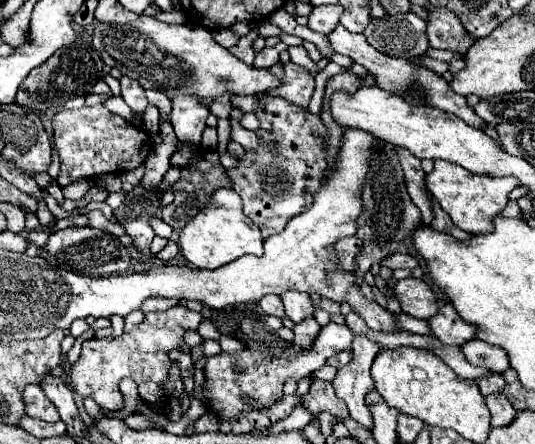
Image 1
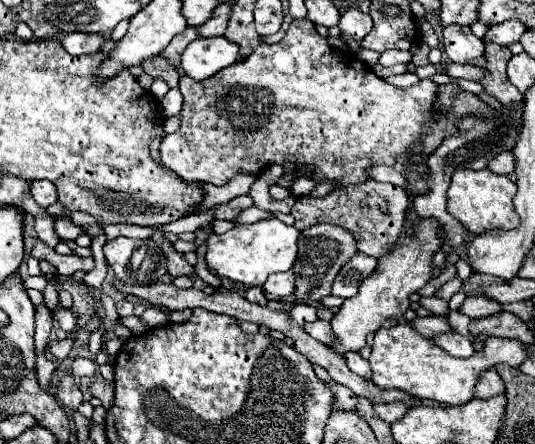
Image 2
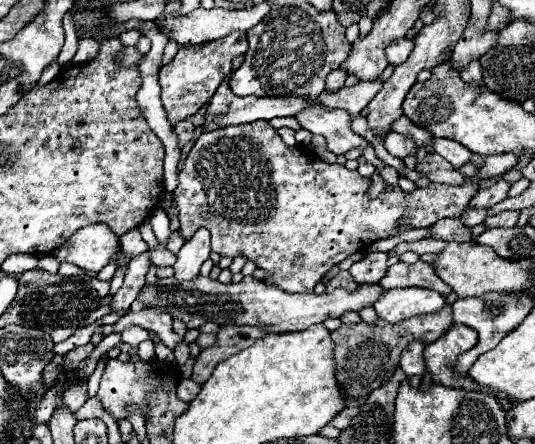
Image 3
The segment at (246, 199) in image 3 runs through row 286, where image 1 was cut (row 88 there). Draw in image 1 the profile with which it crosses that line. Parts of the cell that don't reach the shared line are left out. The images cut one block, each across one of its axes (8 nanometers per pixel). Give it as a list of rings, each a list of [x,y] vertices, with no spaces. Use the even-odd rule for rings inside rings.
[[[292,62],[284,64],[284,78],[282,78],[282,86],[276,88],[276,90],[270,90],[268,94],[270,96],[280,96],[288,102],[294,102],[302,108],[308,108],[308,102],[312,98],[312,92],[314,92],[314,78],[312,74],[302,68],[302,66],[296,66]]]

